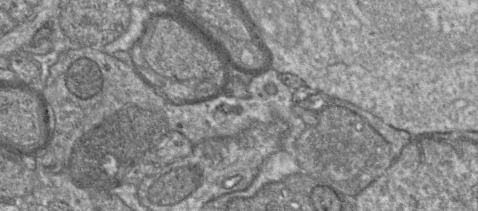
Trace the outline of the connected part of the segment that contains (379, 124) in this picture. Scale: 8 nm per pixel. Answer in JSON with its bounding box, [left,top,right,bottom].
[330,98,412,159]

